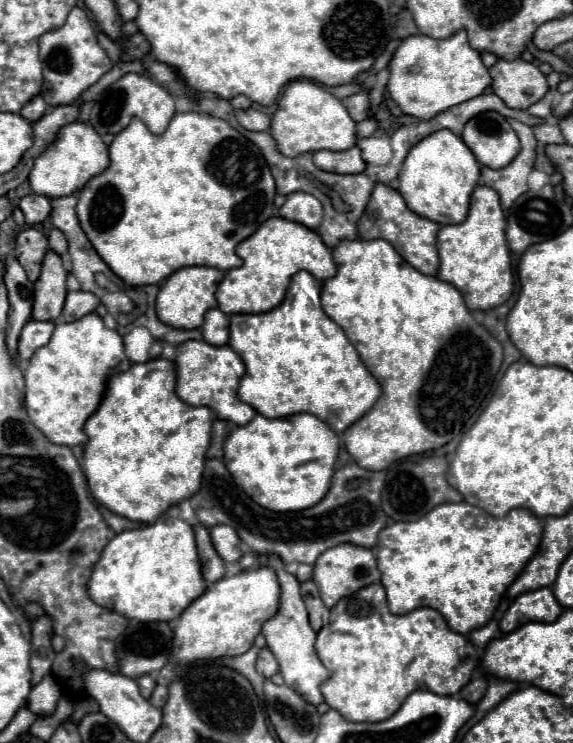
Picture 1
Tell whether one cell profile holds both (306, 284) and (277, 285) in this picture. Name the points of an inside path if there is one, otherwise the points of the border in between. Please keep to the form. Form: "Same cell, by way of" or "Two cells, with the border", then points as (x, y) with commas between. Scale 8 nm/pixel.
Two cells, with the border (229, 316), (233, 314), (264, 314), (273, 308), (277, 308), (284, 300), (291, 278), (301, 270), (306, 270), (321, 282)

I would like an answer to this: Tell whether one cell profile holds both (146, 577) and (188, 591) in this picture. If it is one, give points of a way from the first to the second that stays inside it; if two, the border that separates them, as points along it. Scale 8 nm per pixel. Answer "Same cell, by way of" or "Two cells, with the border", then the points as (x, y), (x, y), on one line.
Same cell, by way of (171, 590), (189, 586)

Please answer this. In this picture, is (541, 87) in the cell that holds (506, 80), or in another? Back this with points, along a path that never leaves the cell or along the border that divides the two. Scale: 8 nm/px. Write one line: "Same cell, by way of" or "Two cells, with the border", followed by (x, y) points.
Same cell, by way of (524, 83)

